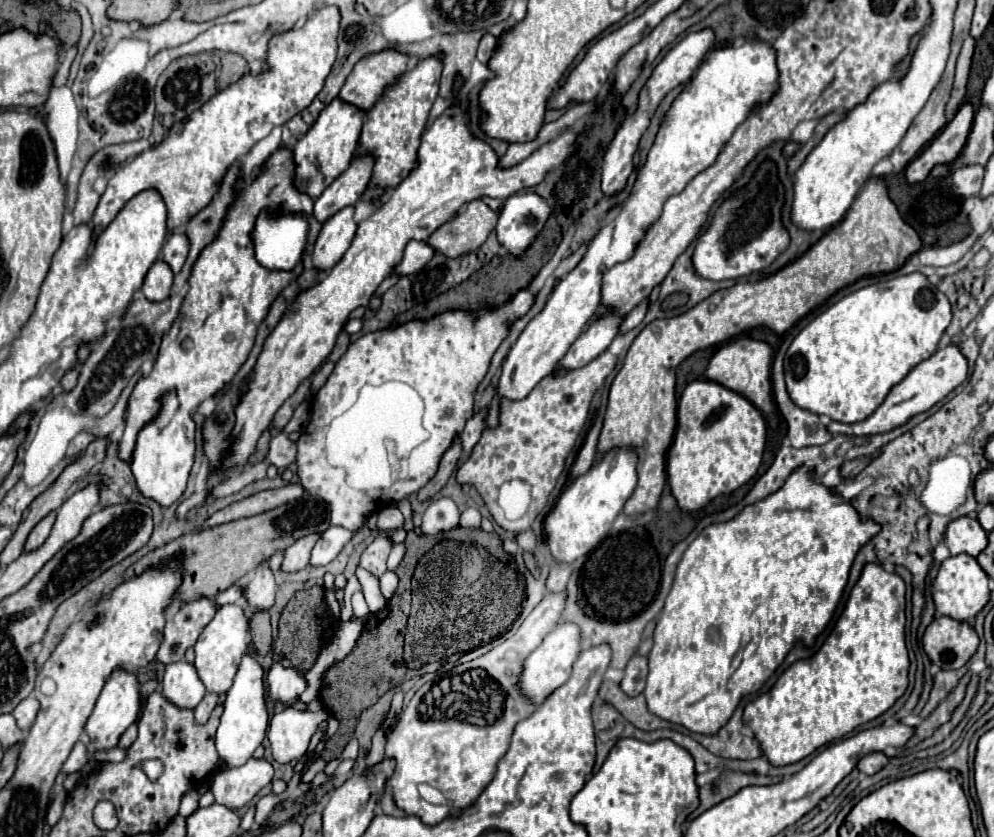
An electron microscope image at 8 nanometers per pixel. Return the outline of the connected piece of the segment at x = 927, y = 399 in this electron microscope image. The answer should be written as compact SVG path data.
M951 342L945 348L937 350L931 358L923 360L921 364L917 364L897 386L893 386L893 390L885 398L885 402L867 420L857 422L857 424L831 422L831 424L827 424L827 430L831 434L857 434L857 436L871 436L871 434L887 432L887 430L891 430L895 426L905 424L911 416L929 410L939 400L943 400L953 388L957 388L967 378L967 372L969 372L967 358L961 354L961 348Z

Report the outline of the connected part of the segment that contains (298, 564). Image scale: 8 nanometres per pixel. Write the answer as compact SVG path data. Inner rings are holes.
M309 534L309 536L297 540L293 546L289 546L289 548L285 550L285 558L283 558L281 570L283 570L283 572L303 570L303 568L309 564L311 548L313 548L313 544L315 544L317 538L319 538L317 534Z

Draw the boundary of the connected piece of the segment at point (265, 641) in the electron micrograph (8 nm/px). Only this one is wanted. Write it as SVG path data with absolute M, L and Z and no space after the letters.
M259 612L251 620L251 636L259 656L271 652L271 626L269 626L269 612Z

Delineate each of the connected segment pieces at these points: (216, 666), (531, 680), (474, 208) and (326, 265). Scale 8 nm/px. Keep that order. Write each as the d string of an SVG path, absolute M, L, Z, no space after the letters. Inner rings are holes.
M227 604L221 606L215 614L215 618L205 626L203 634L199 636L197 644L195 644L195 668L199 674L199 680L203 682L203 686L207 688L207 692L213 694L225 694L231 684L233 684L233 676L237 672L237 666L247 650L249 644L249 634L247 634L247 618L243 614L243 608L239 604Z
M571 622L555 626L555 630L545 636L541 646L527 656L527 660L523 664L523 670L519 674L519 680L517 680L517 690L527 698L527 702L543 704L547 696L551 696L559 686L565 684L565 680L571 674L571 666L577 660L579 652L581 652L579 628Z
M471 200L455 218L439 226L427 244L447 258L459 258L471 250L477 250L497 224L497 214L483 202Z
M347 206L339 210L333 218L329 218L323 224L317 242L313 246L313 254L311 254L313 268L319 272L331 270L347 252L351 238L355 236L355 230L357 224L353 220L353 206Z

